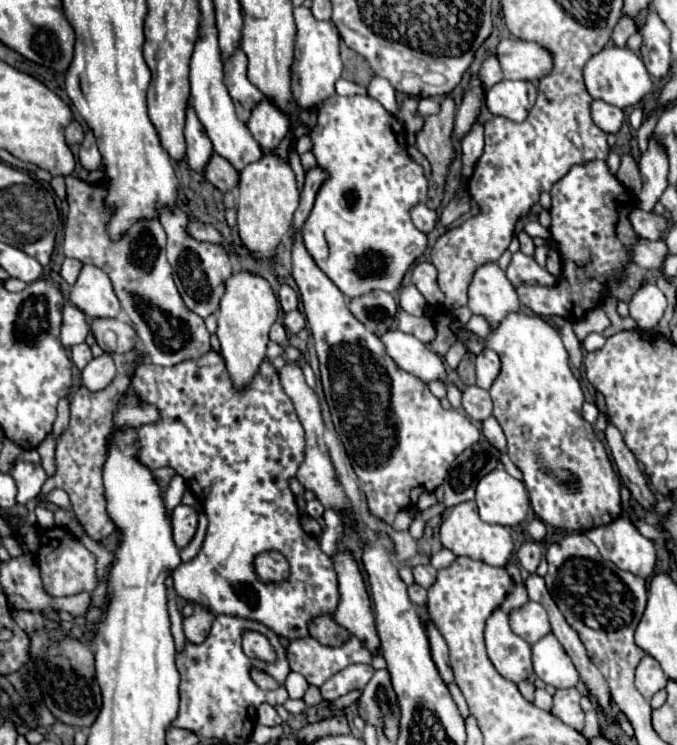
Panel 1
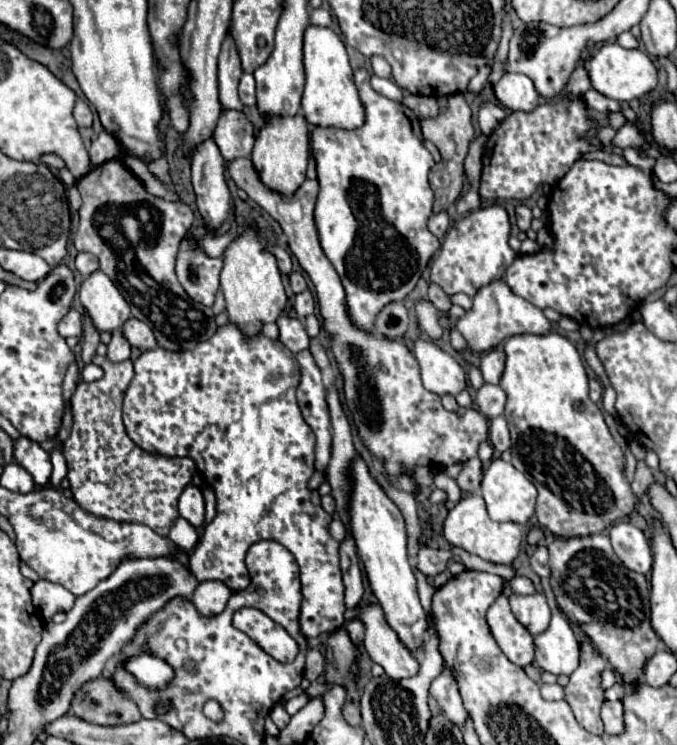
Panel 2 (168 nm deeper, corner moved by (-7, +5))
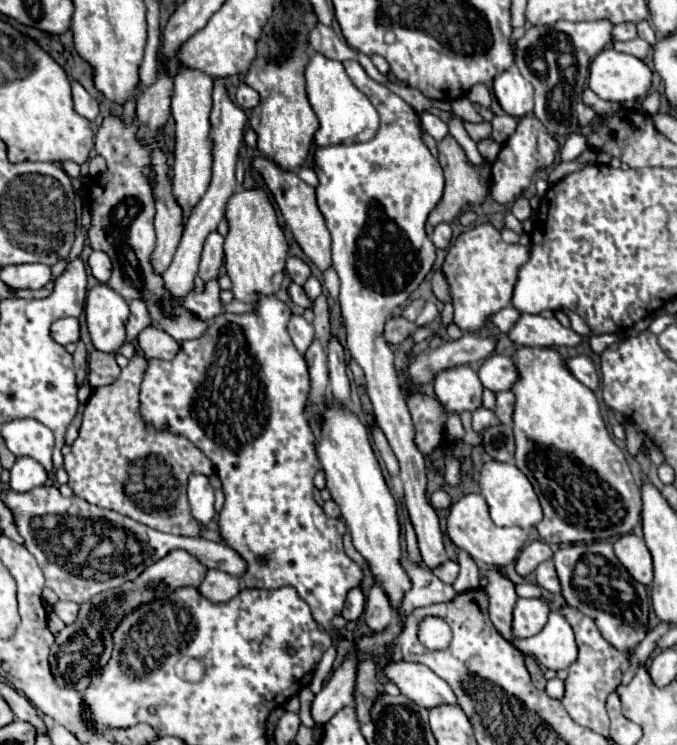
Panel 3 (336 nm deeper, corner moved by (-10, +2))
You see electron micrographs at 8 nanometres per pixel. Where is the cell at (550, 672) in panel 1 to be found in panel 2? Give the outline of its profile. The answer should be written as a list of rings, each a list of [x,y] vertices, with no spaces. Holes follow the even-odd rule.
[[[549,598],[551,602],[551,624],[545,632],[535,636],[535,662],[539,668],[551,672],[551,674],[571,674],[579,666],[579,642],[569,626],[569,620],[563,616],[559,606]]]

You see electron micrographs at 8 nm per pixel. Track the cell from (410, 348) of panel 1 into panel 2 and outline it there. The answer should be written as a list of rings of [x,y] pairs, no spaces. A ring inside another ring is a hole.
[[[417,340],[413,354],[421,366],[421,378],[429,392],[457,396],[467,388],[467,374],[457,358],[427,340]]]

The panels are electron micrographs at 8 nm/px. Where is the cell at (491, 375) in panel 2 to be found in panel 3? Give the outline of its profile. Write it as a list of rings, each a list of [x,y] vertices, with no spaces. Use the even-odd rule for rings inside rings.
[[[492,355],[482,363],[478,377],[486,389],[496,393],[496,391],[508,391],[516,383],[518,373],[512,357]]]

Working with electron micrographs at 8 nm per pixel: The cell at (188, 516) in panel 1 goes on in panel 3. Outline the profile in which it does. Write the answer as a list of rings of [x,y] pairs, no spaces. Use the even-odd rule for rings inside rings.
[[[192,475],[188,481],[188,503],[192,517],[206,527],[214,517],[214,489],[206,475]]]

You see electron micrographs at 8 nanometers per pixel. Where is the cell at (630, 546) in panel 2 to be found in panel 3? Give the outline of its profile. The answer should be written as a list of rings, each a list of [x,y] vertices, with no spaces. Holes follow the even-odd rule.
[[[634,533],[622,535],[614,543],[614,553],[636,581],[644,585],[652,583],[652,555],[642,537]]]

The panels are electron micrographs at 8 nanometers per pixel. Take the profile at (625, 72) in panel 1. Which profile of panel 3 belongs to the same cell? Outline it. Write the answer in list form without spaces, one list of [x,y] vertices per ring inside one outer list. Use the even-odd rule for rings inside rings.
[[[604,49],[600,51],[600,55],[594,57],[594,61],[590,63],[590,79],[588,79],[588,87],[606,101],[616,101],[616,103],[624,103],[624,101],[636,101],[640,97],[646,97],[648,89],[652,85],[652,69],[638,57],[628,55],[628,53],[620,53],[616,49]]]

